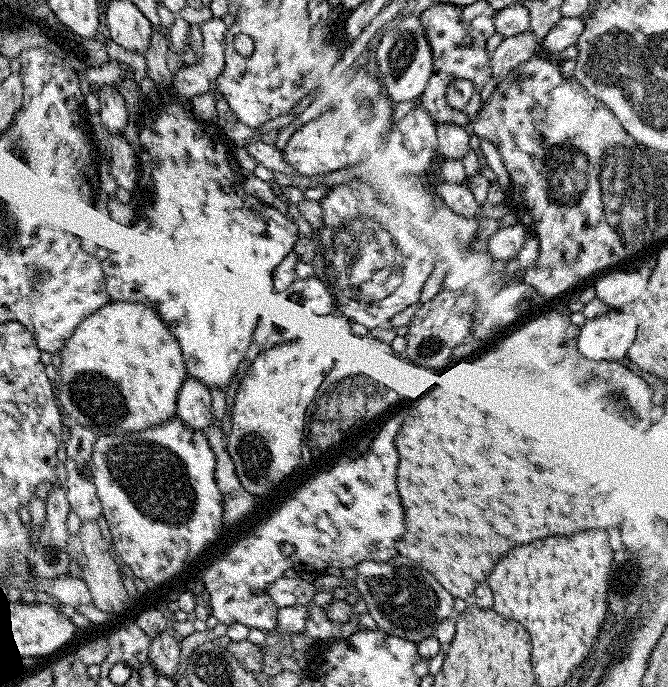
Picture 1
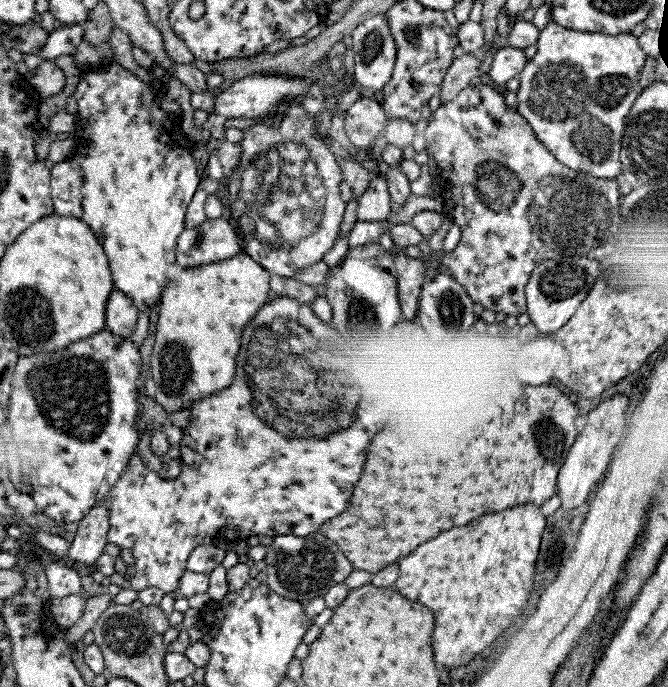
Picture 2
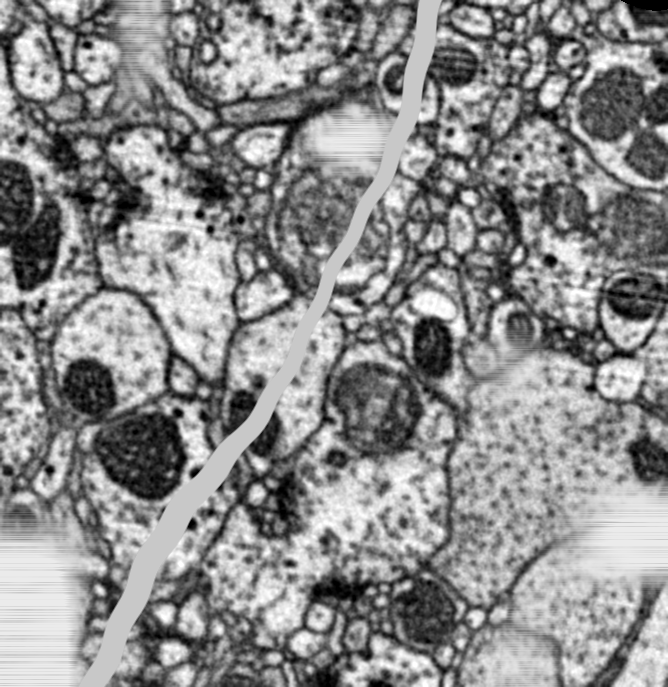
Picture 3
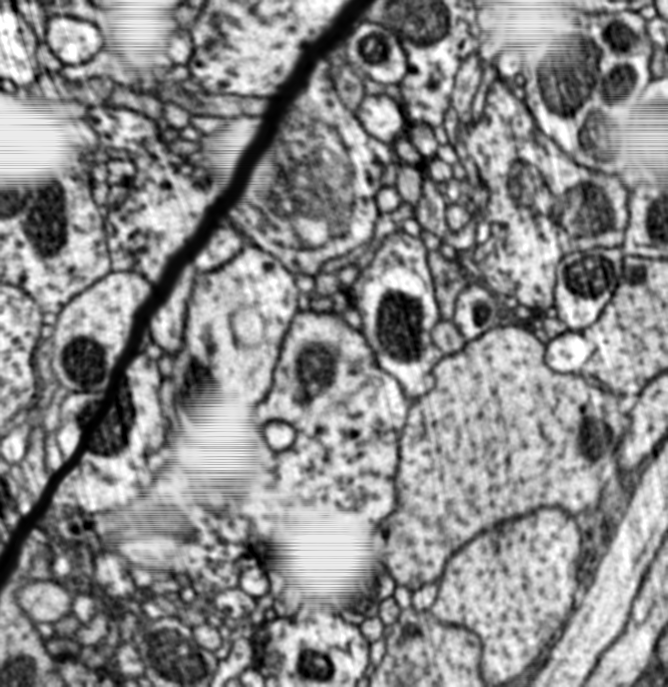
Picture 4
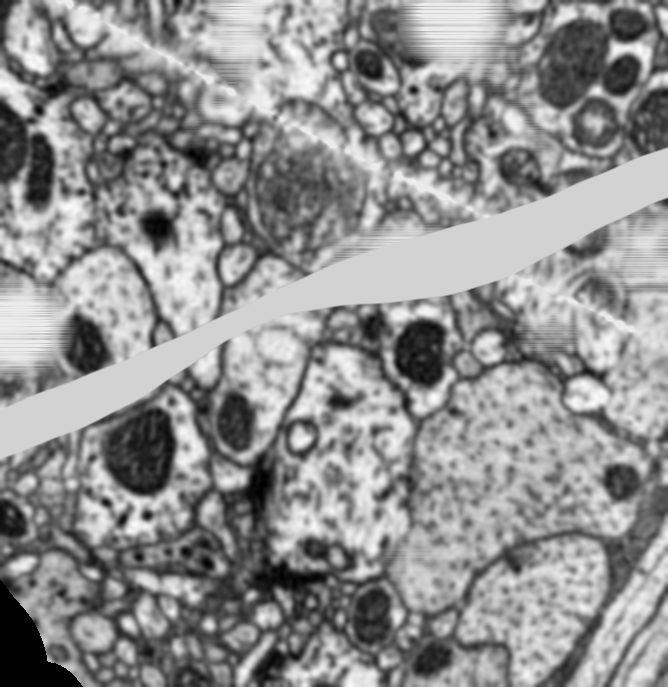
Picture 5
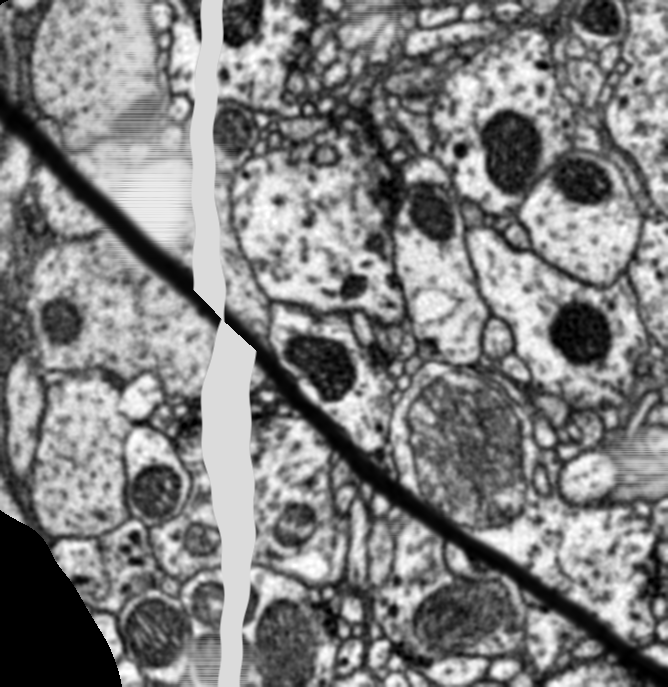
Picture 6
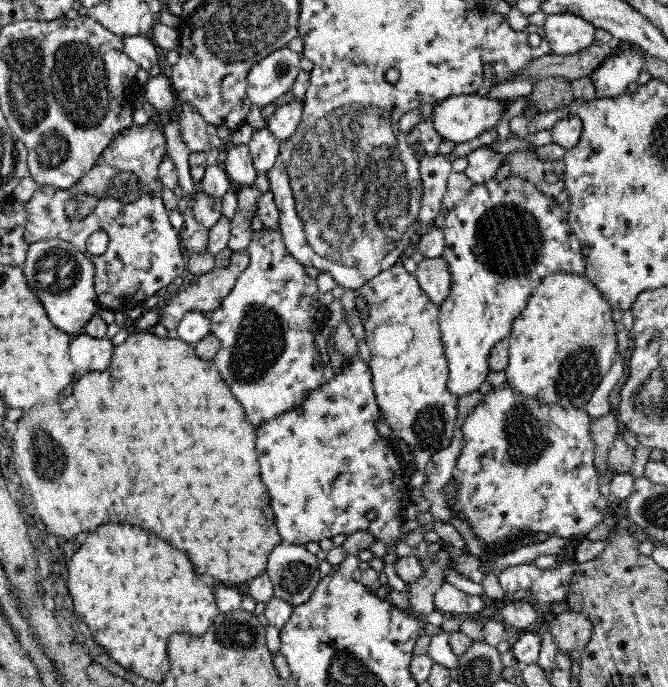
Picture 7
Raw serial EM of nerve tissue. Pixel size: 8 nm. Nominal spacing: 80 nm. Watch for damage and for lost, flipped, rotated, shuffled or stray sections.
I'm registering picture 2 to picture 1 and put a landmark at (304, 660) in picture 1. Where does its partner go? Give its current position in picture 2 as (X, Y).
(200, 624)

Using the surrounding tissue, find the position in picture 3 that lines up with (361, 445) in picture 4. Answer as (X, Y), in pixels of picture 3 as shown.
(415, 471)

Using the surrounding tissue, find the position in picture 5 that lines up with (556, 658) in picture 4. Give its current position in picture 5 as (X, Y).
(587, 649)

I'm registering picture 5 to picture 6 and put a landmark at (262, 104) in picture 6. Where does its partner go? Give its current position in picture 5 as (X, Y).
(338, 625)

